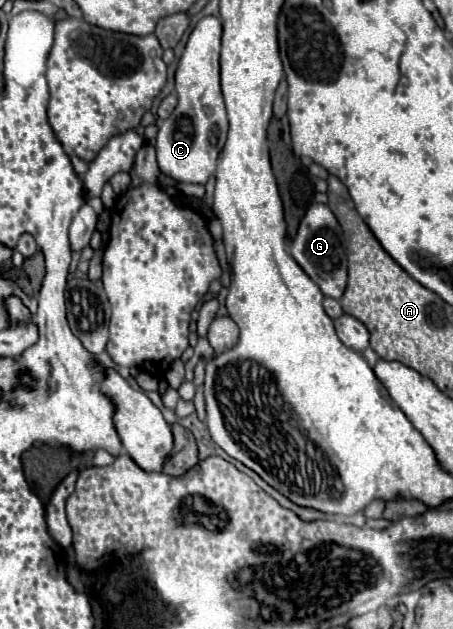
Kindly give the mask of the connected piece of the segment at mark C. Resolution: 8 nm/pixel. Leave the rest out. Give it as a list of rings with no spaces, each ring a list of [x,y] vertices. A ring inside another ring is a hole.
[[[205,16],[197,22],[175,72],[175,90],[179,104],[173,114],[161,122],[155,150],[159,170],[177,182],[205,184],[215,172],[217,156],[227,138],[227,112],[219,86],[219,48],[221,48],[221,20]]]

